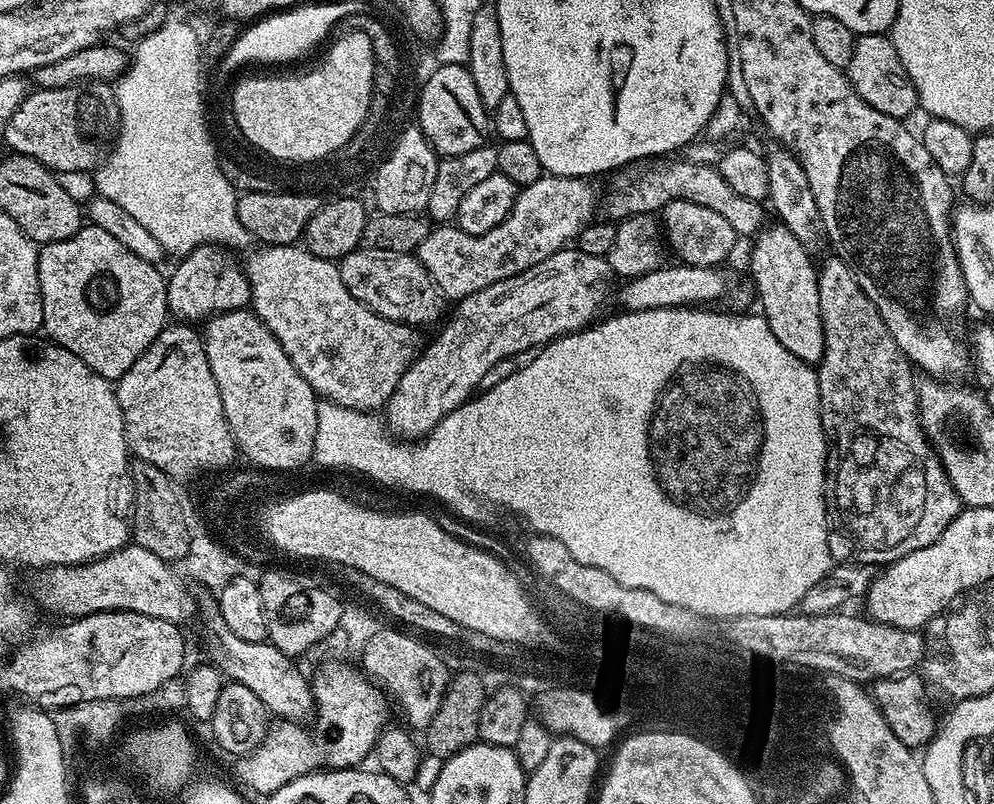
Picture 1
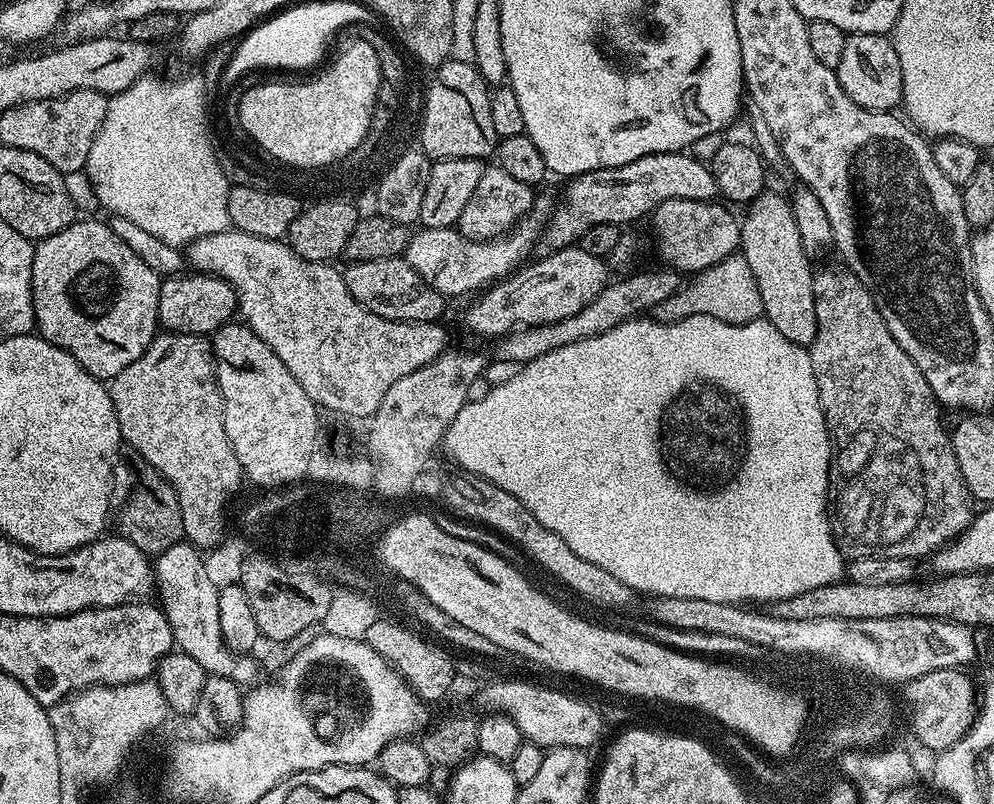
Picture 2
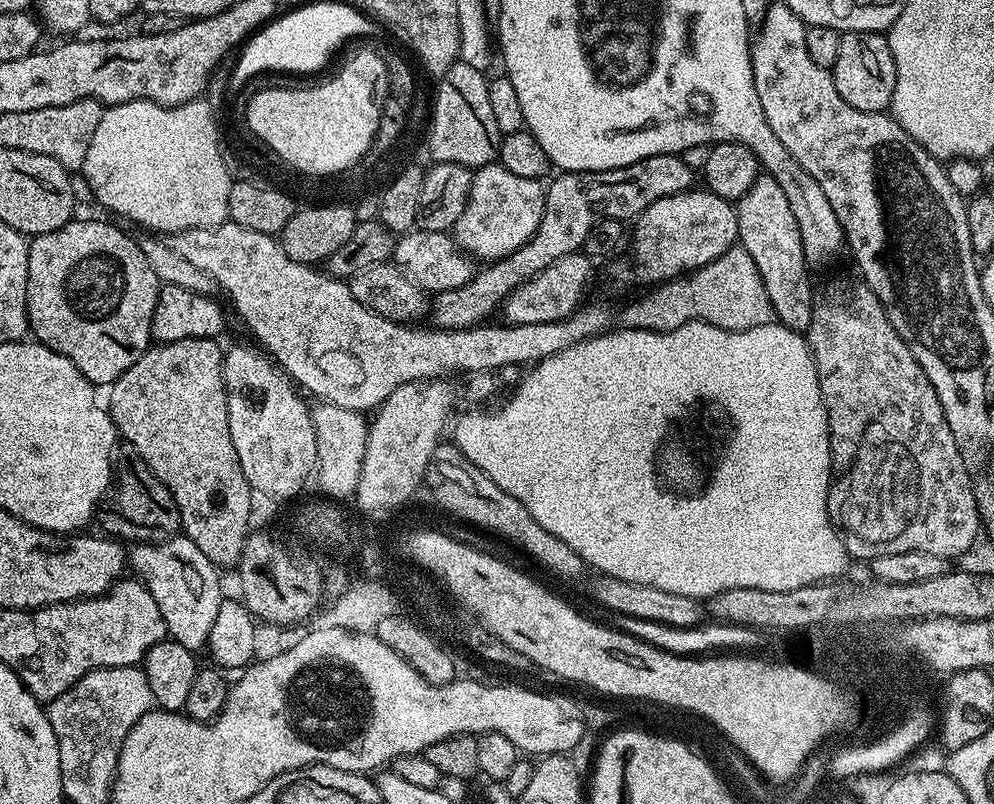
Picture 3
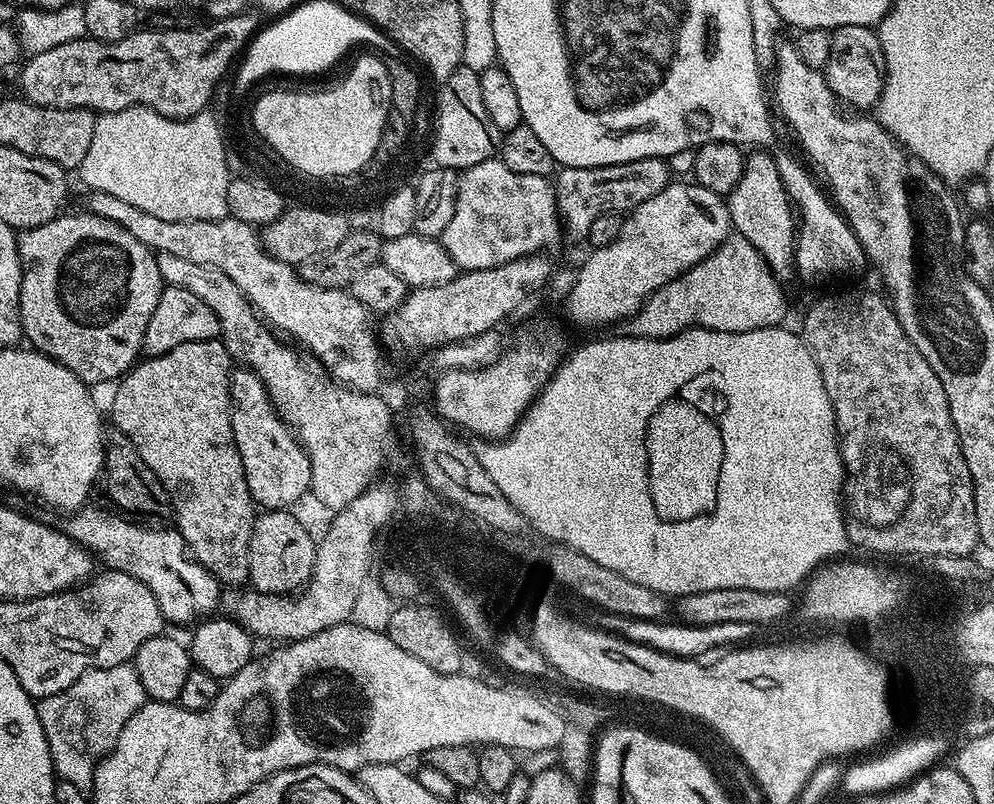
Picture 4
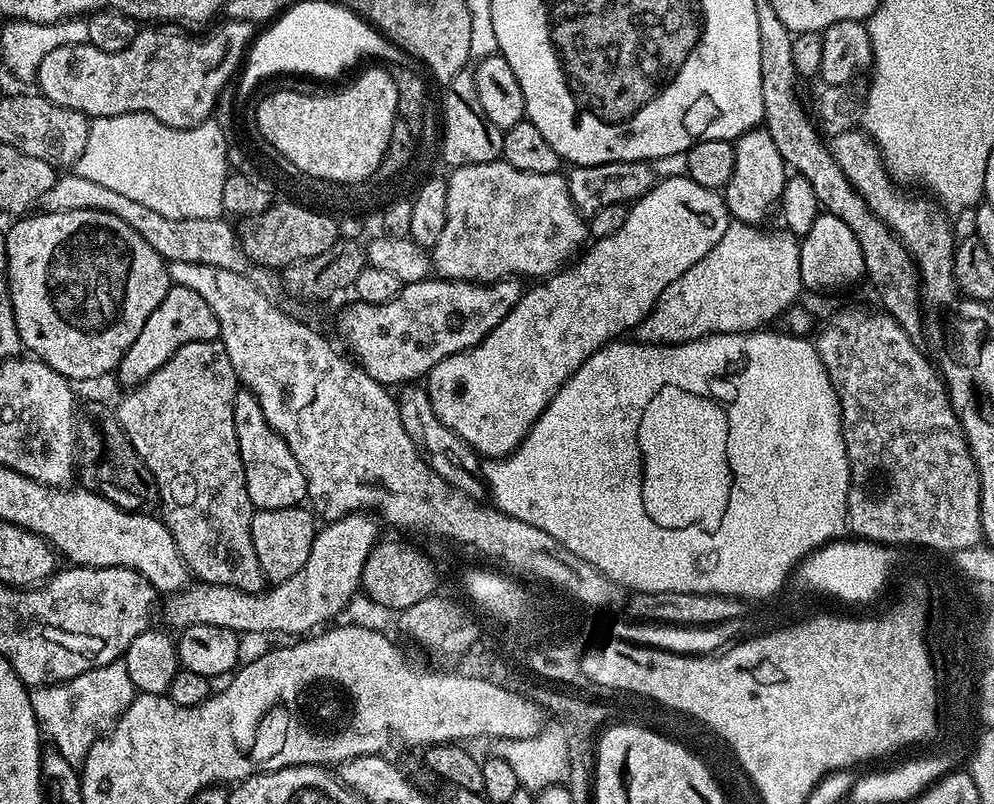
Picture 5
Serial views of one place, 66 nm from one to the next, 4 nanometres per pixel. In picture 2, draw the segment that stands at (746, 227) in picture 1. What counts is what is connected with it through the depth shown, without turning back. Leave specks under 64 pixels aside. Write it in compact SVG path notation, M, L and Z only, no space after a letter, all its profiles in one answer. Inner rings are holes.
M687 151L683 152L659 152L653 156L643 156L634 162L626 162L622 166L613 168L599 168L593 172L583 172L580 176L571 177L567 181L568 189L564 192L564 201L553 207L547 224L542 233L542 244L545 244L549 253L556 252L560 248L569 248L575 245L590 230L590 226L602 226L603 224L618 224L632 226L635 220L640 220L655 212L662 202L671 200L693 200L694 202L715 201L718 193L714 174L711 167L703 160L695 160Z

